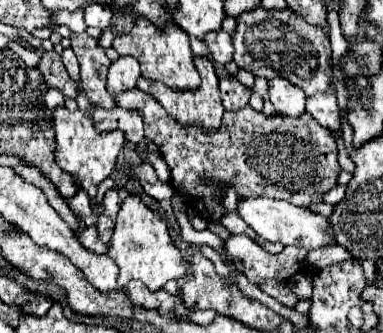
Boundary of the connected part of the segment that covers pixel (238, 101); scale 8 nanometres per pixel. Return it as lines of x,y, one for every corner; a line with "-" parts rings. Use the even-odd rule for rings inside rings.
226,76
220,80
220,92
222,92
222,106
226,110
240,110
248,104
252,90
242,86
232,76

